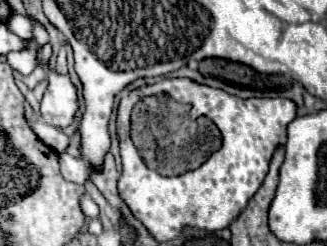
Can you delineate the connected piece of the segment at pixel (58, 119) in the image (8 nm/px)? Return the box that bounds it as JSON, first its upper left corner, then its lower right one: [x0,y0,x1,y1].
[41,72,79,128]

